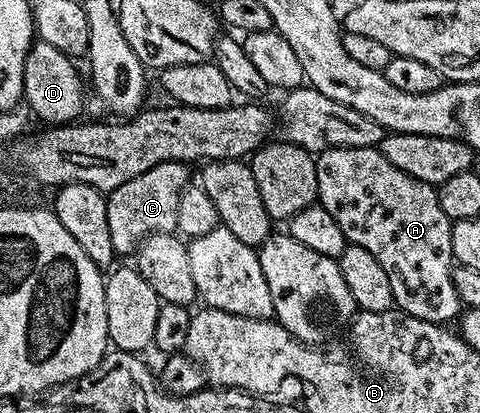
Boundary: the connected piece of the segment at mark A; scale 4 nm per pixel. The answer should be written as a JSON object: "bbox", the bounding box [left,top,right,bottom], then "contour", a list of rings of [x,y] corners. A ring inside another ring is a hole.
{"bbox":[316,147,463,325],"contour":[[[328,147],[316,156],[316,202],[339,224],[349,243],[367,249],[375,261],[383,265],[391,281],[391,293],[396,310],[428,323],[449,325],[462,314],[463,304],[453,280],[453,246],[451,233],[454,220],[443,213],[434,184],[424,183],[403,169],[395,169],[377,147]]]}

